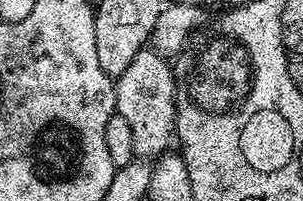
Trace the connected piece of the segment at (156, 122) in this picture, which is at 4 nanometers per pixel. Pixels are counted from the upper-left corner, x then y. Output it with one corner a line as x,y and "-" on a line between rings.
145,47
134,55
134,63
122,71
120,77
115,78
116,111
115,116
126,119
126,127
130,127
132,136
132,151
137,158
155,159
173,144
176,132
176,74
169,58
160,56
151,48

